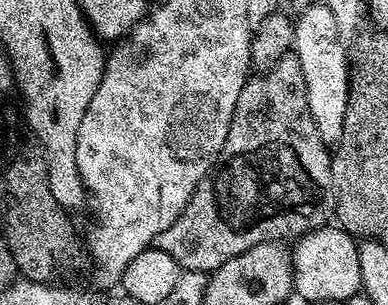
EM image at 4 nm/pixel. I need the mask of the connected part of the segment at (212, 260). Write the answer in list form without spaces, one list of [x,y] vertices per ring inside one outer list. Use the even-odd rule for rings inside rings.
[[[195,190],[189,203],[185,205],[185,210],[177,216],[175,223],[171,223],[171,227],[167,227],[167,231],[158,235],[155,245],[156,248],[167,251],[167,255],[175,259],[181,270],[190,269],[210,274],[214,269],[223,267],[227,259],[235,259],[235,255],[247,251],[249,237],[233,237],[233,233],[214,217],[213,206],[207,203],[205,193]]]

